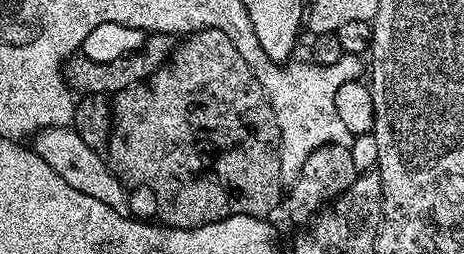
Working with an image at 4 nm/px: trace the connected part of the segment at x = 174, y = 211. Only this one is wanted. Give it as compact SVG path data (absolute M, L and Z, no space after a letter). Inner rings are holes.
M197 30L186 35L176 45L171 57L157 72L153 72L143 81L133 84L133 88L125 88L113 98L113 117L111 119L111 143L105 151L105 161L119 181L128 187L144 186L155 197L155 206L159 209L158 221L164 226L175 226L179 230L192 230L210 222L220 222L234 214L270 215L275 205L280 205L285 194L285 185L281 178L281 160L279 159L279 125L277 116L269 104L267 94L255 78L255 73L245 64L241 52L233 48L233 40L220 30Z

